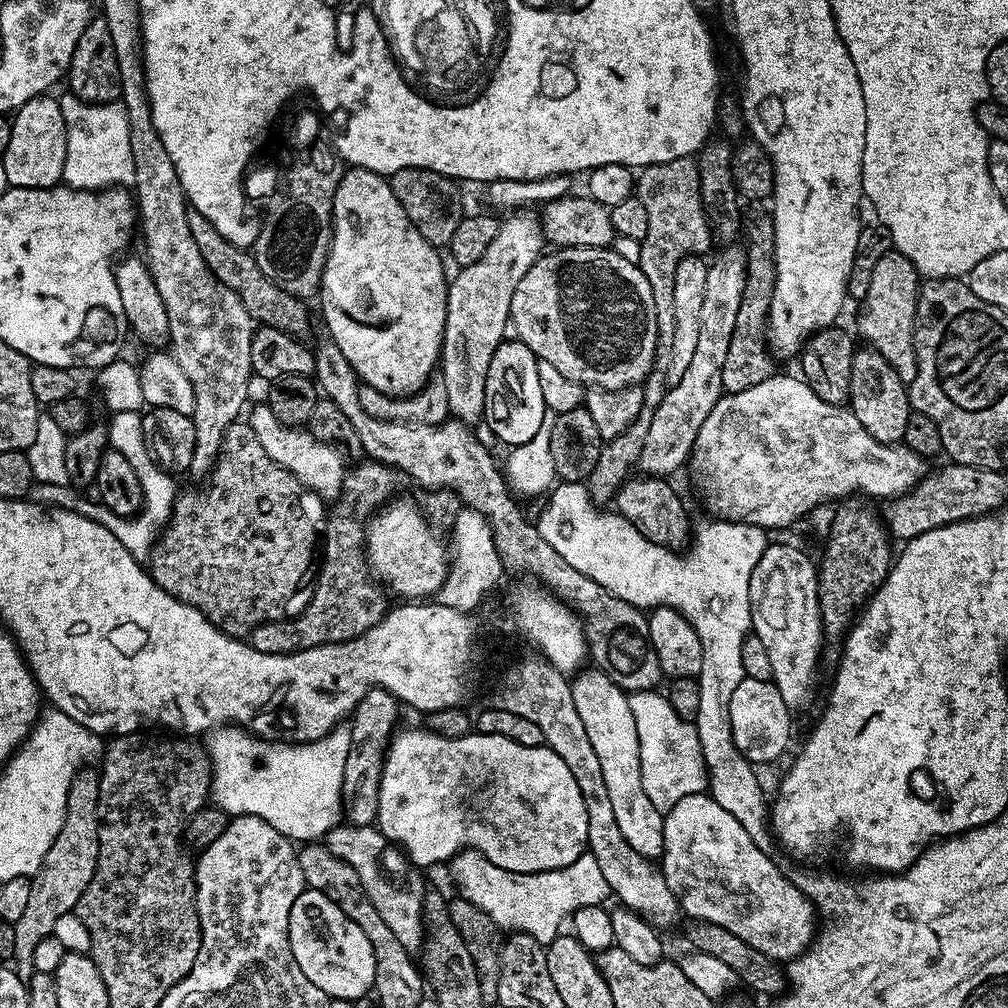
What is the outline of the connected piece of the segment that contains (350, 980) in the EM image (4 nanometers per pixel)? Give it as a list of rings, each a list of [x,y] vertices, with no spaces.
[[[308,888],[294,900],[290,906],[290,926],[288,927],[290,950],[294,954],[294,962],[302,966],[302,974],[318,986],[333,1000],[350,1000],[359,1002],[364,995],[373,991],[376,983],[376,963],[374,950],[370,946],[370,938],[344,911],[326,894]]]

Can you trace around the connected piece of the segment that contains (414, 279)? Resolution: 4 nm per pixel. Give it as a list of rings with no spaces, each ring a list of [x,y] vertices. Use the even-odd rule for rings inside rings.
[[[349,167],[336,191],[336,197],[332,203],[332,245],[328,248],[328,257],[324,263],[324,273],[320,279],[320,291],[318,301],[324,311],[324,320],[328,323],[327,335],[335,340],[338,350],[346,354],[346,362],[352,364],[352,369],[361,381],[374,386],[374,390],[382,390],[387,396],[408,396],[418,388],[423,388],[425,383],[433,379],[434,373],[440,362],[440,341],[442,339],[442,326],[446,322],[446,302],[448,301],[449,277],[440,276],[439,251],[432,245],[426,244],[422,234],[414,230],[414,222],[406,218],[406,210],[394,198],[394,190],[391,183],[378,172],[371,172],[365,168]]]

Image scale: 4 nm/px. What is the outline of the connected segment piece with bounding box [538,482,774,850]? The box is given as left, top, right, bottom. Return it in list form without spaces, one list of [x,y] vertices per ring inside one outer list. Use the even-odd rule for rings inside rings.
[[[560,482],[551,489],[550,497],[552,501],[544,508],[544,517],[538,520],[540,533],[546,538],[546,542],[550,542],[550,546],[554,546],[554,550],[558,550],[558,554],[562,554],[562,558],[566,558],[566,562],[570,562],[570,566],[574,566],[574,570],[578,570],[578,574],[586,574],[586,578],[590,578],[594,582],[598,582],[598,586],[602,586],[606,590],[610,590],[610,594],[614,594],[614,598],[622,598],[622,602],[630,602],[630,606],[641,610],[651,610],[653,608],[673,608],[682,614],[682,618],[686,618],[686,622],[690,622],[690,626],[694,630],[694,634],[698,634],[698,642],[702,642],[702,670],[699,674],[700,689],[698,690],[698,714],[695,718],[696,729],[698,730],[698,742],[702,742],[702,758],[705,766],[708,767],[708,787],[707,791],[711,793],[714,802],[718,802],[718,806],[722,806],[722,810],[730,810],[730,814],[734,814],[734,818],[738,818],[738,822],[742,822],[742,830],[746,830],[746,834],[750,834],[750,838],[754,838],[756,845],[762,849],[768,850],[773,847],[774,837],[770,831],[770,800],[764,797],[764,788],[760,785],[760,780],[756,777],[757,769],[747,760],[738,750],[738,746],[734,746],[734,734],[728,727],[728,699],[734,695],[734,690],[738,690],[738,682],[742,682],[745,678],[742,670],[742,646],[746,642],[746,638],[752,632],[752,607],[750,606],[750,574],[754,574],[754,566],[758,566],[758,558],[762,558],[762,554],[768,548],[770,543],[769,533],[763,528],[754,526],[753,524],[741,524],[738,520],[721,520],[719,518],[709,519],[709,524],[704,524],[695,529],[694,535],[690,540],[690,547],[687,551],[673,550],[655,544],[646,539],[638,530],[634,530],[634,526],[630,526],[630,522],[626,522],[626,518],[622,518],[620,513],[615,510],[605,510],[589,498],[585,485],[580,482]]]

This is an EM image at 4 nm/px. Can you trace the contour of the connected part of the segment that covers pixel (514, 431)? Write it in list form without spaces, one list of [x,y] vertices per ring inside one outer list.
[[[505,339],[504,343],[494,350],[490,370],[486,378],[486,402],[483,419],[502,445],[515,446],[530,442],[540,428],[545,427],[546,409],[542,402],[542,386],[538,382],[537,358],[521,340]]]

